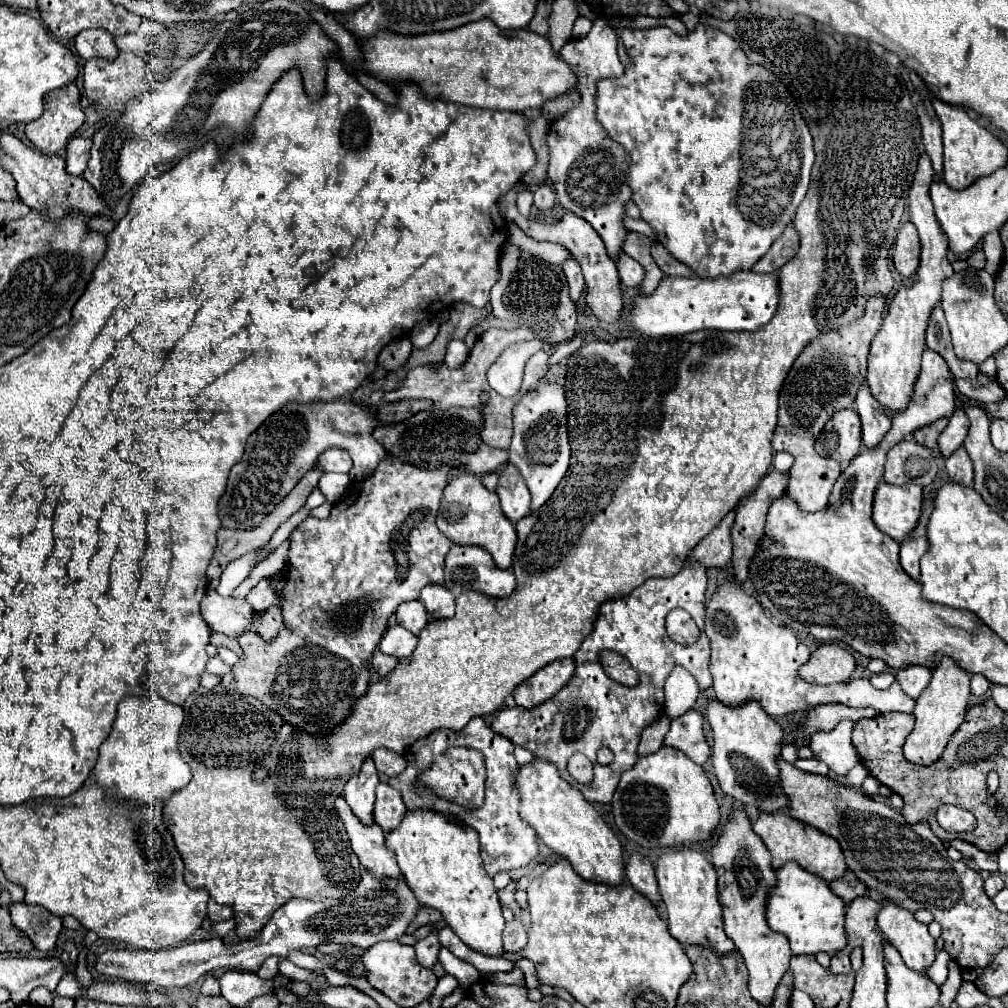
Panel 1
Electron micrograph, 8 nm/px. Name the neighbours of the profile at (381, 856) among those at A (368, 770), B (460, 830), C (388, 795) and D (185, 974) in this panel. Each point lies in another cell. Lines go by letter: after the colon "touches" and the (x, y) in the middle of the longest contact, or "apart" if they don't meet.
A: touches (354, 812)
B: touches (393, 853)
C: touches (379, 826)
D: touches (378, 875)

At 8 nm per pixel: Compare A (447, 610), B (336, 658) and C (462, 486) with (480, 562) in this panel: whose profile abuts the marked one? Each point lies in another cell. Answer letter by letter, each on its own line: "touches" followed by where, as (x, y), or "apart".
A: touches (449, 590)
B: touches (444, 564)
C: touches (486, 550)

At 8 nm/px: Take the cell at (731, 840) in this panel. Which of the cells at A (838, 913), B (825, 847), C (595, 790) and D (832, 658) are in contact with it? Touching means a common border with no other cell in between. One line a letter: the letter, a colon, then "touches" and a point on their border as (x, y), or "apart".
A: touches (766, 919)
B: touches (764, 846)
C: apart
D: apart

